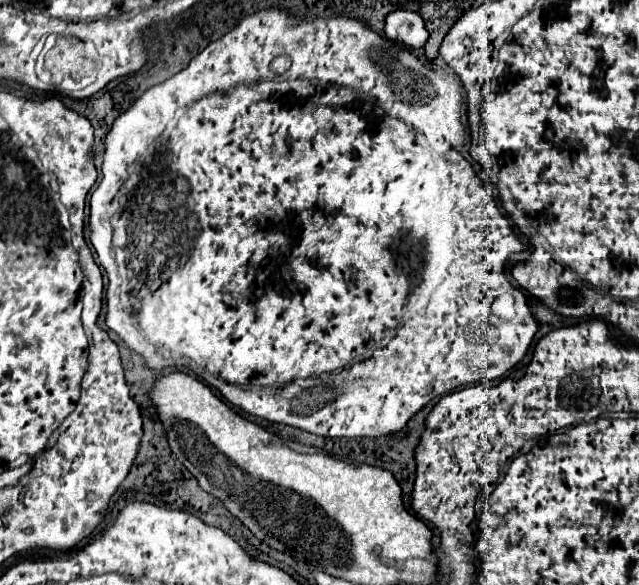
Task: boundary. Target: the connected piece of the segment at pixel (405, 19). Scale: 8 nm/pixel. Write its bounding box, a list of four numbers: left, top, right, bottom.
[385,10,429,48]

